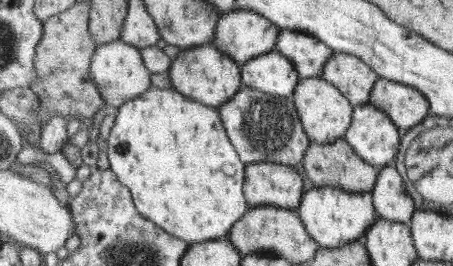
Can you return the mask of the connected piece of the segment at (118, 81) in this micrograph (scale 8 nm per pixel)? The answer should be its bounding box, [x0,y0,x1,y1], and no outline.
[90,38,152,110]

